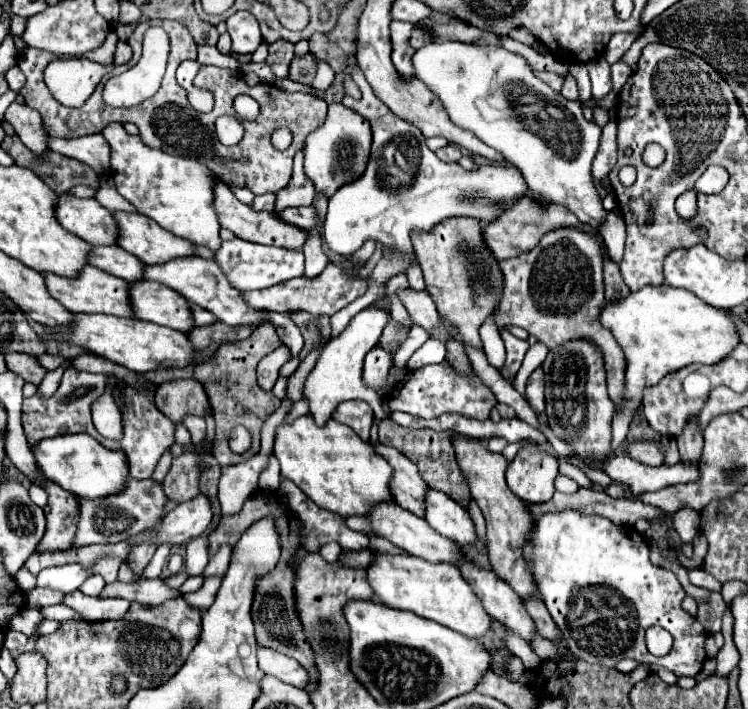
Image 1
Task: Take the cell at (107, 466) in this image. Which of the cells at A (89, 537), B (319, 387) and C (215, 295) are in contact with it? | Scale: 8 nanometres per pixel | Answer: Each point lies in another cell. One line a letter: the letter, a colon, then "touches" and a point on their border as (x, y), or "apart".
A: touches (108, 495)
B: apart
C: apart

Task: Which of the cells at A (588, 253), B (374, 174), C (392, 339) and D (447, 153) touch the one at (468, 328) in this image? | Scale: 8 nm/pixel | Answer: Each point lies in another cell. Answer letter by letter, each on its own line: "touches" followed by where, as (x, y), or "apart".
A: touches (503, 287)
B: touches (442, 221)
C: apart
D: apart

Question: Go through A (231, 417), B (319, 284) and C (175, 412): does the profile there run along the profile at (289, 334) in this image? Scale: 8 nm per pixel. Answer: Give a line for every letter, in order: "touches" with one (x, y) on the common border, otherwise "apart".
A: touches (275, 329)
B: touches (279, 311)
C: apart

